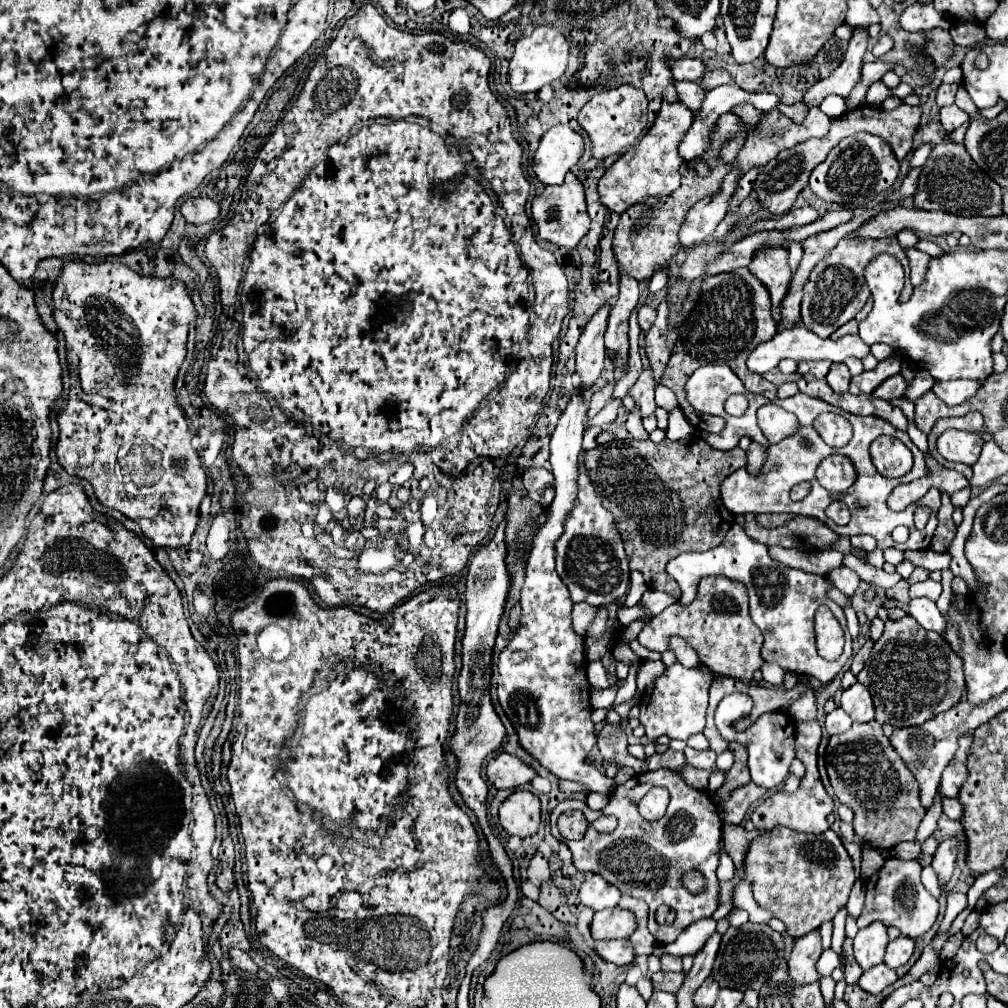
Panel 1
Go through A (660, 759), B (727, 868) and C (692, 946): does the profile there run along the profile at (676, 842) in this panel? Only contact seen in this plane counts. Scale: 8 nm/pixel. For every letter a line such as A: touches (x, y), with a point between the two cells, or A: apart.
A: touches (660, 768)
B: touches (718, 861)
C: touches (684, 930)

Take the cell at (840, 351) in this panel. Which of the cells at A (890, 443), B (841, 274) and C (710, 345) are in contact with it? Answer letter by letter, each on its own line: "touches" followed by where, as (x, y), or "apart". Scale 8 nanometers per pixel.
A: apart
B: touches (814, 332)
C: touches (752, 350)

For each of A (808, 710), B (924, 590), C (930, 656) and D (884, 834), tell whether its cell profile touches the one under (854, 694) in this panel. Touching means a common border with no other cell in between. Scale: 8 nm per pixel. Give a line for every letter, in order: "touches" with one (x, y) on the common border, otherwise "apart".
A: apart
B: apart
C: touches (870, 695)
D: touches (863, 722)

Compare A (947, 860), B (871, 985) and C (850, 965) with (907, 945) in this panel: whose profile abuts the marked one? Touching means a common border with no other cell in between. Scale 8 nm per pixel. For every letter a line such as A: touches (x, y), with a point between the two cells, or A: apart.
A: apart
B: touches (888, 966)
C: apart

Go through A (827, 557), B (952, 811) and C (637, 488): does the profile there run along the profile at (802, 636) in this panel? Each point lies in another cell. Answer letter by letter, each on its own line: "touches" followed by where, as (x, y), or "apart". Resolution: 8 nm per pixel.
A: touches (792, 566)
B: apart
C: touches (692, 551)

